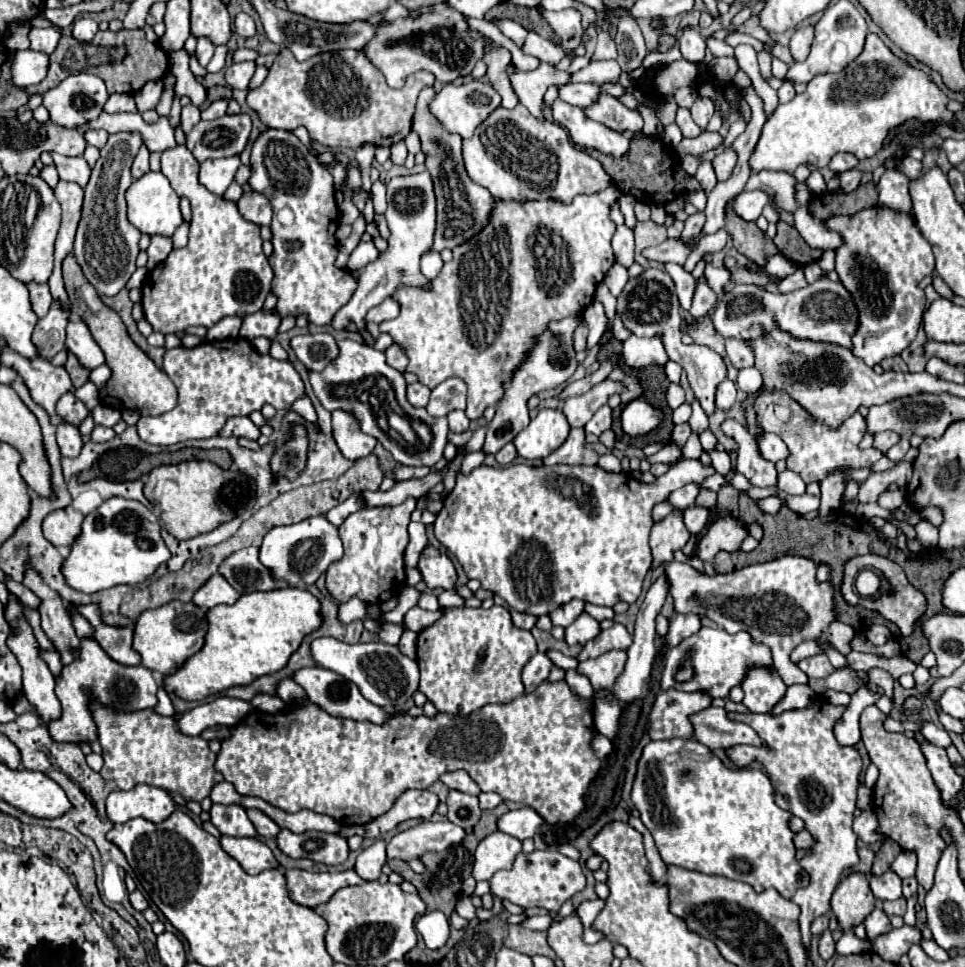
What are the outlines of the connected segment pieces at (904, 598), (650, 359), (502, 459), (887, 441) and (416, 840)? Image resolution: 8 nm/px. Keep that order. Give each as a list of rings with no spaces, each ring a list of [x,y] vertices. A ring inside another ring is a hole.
[[[861,555],[861,557],[849,559],[849,561],[845,563],[841,591],[853,591],[853,573],[859,573],[859,571],[863,571],[863,569],[879,571],[879,573],[883,575],[885,583],[887,583],[885,589],[883,589],[883,597],[873,603],[873,609],[879,611],[885,619],[893,621],[893,623],[899,627],[899,631],[901,631],[903,637],[905,637],[905,635],[911,635],[911,631],[915,629],[917,621],[919,621],[921,615],[925,613],[925,597],[923,597],[923,593],[921,593],[919,589],[915,589],[915,587],[909,583],[905,571],[903,571],[897,563],[893,563],[893,561],[885,559],[885,557],[879,557],[879,555]]]
[[[631,335],[623,343],[623,359],[629,367],[635,367],[635,369],[647,367],[651,363],[665,365],[669,361],[659,337],[645,339],[645,337],[637,337],[637,335]]]
[[[507,443],[497,455],[495,455],[495,459],[501,463],[501,465],[509,465],[509,463],[513,463],[515,459],[517,459],[517,451],[515,451],[515,445],[513,443]]]
[[[883,431],[883,433],[877,433],[877,435],[875,435],[873,447],[879,449],[879,451],[883,451],[883,453],[887,453],[887,449],[893,447],[899,439],[901,439],[901,435],[897,435],[895,431]]]
[[[423,821],[409,831],[397,833],[387,845],[387,857],[399,857],[411,865],[419,861],[419,855],[425,851],[443,851],[455,843],[461,843],[465,835],[465,829],[451,821]]]

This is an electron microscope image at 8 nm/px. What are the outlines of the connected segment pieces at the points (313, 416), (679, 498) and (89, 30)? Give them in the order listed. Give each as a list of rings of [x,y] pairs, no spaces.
[[[307,397],[297,399],[297,401],[293,403],[293,411],[299,413],[307,423],[315,425],[315,431],[321,431],[319,425],[317,425],[317,413],[315,413],[315,409],[313,409],[313,405],[311,405],[311,399],[307,399]]]
[[[689,483],[689,485],[681,487],[679,491],[673,491],[673,493],[667,497],[667,503],[671,503],[675,511],[681,511],[681,513],[683,513],[687,507],[691,507],[691,505],[695,503],[695,497],[697,497],[699,489],[701,489],[701,487],[699,487],[697,483]]]
[[[77,19],[73,23],[73,37],[79,39],[79,41],[89,43],[95,37],[97,31],[99,31],[99,27],[97,27],[97,23],[93,19]]]

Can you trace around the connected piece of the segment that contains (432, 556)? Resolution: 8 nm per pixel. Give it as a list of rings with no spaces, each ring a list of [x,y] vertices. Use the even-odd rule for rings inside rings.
[[[427,545],[423,549],[417,569],[421,571],[423,581],[429,589],[437,589],[437,587],[439,589],[453,589],[455,587],[457,573],[455,573],[451,559],[431,545]]]

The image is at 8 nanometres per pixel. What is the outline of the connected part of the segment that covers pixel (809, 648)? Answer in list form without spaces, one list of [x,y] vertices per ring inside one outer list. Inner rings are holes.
[[[803,641],[799,647],[795,647],[795,651],[791,653],[791,661],[793,663],[797,663],[797,661],[801,661],[801,659],[805,659],[805,657],[813,657],[813,655],[817,655],[817,653],[823,653],[823,647],[821,645],[817,645],[815,641]]]

